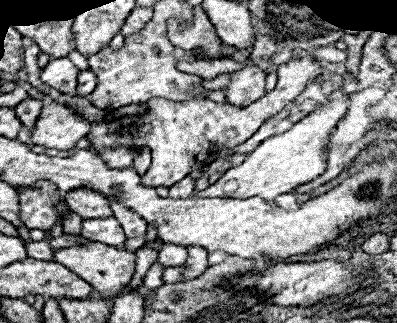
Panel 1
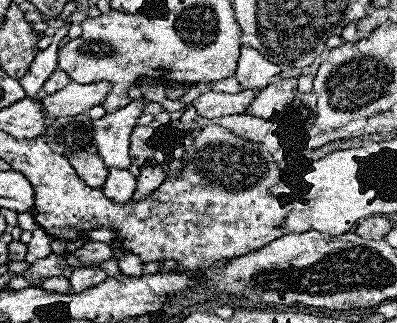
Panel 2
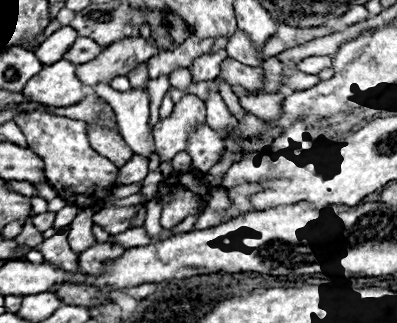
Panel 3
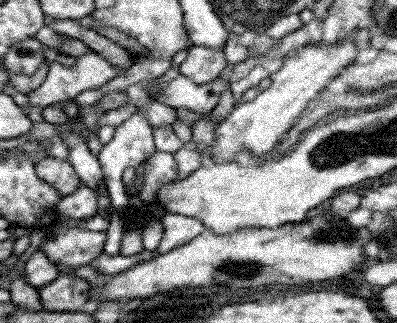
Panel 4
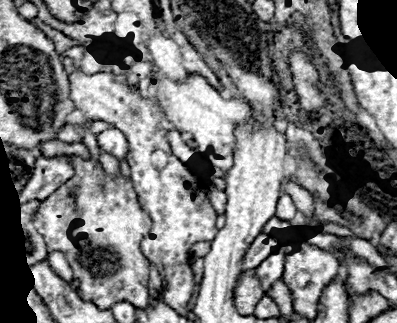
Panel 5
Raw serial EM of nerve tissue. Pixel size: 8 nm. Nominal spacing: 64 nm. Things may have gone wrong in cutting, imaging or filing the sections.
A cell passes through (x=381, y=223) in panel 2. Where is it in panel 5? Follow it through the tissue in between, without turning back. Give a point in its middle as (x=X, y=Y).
(x=264, y=8)

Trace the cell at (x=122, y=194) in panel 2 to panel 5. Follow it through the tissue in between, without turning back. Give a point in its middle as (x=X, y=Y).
(x=270, y=270)

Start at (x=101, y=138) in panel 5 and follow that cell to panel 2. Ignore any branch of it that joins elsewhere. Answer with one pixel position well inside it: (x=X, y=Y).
(x=230, y=86)

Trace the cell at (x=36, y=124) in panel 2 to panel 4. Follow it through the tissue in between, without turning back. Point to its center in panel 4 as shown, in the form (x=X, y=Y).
(x=1, y=118)

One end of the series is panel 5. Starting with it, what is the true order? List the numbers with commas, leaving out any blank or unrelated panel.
5, 1, 4, 3, 2

